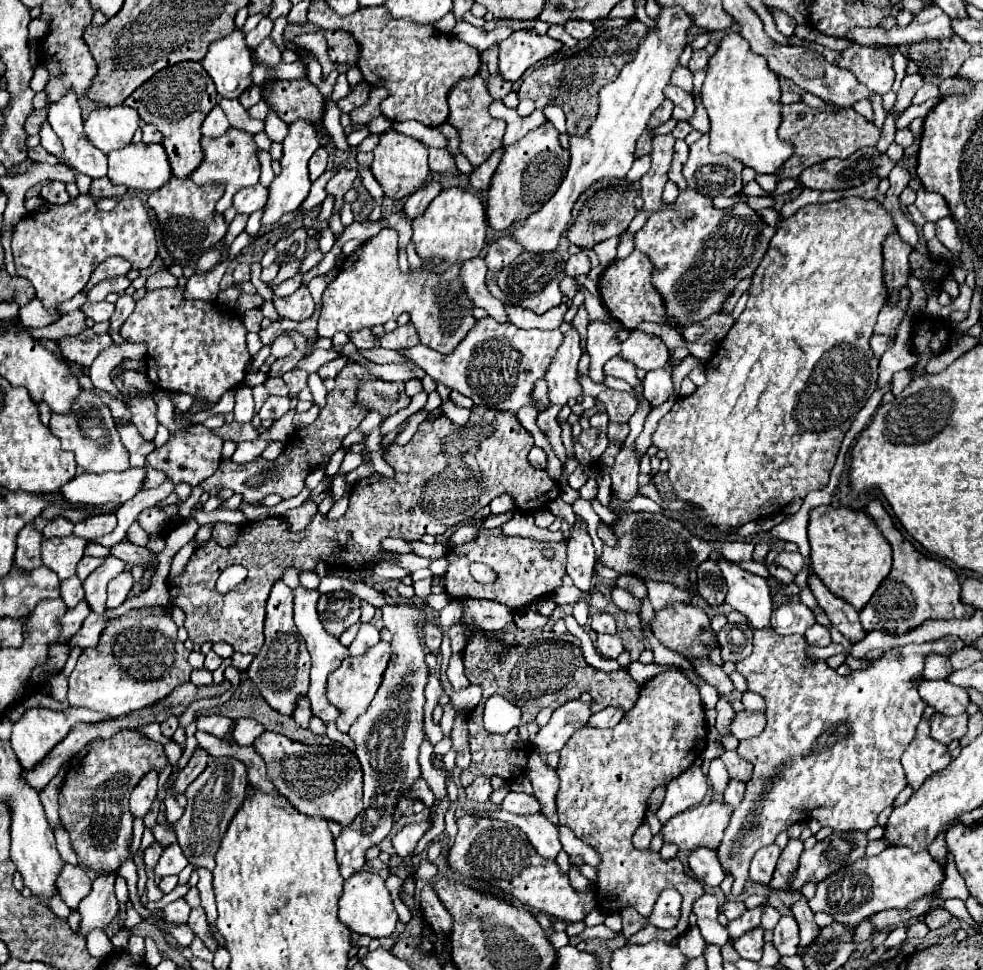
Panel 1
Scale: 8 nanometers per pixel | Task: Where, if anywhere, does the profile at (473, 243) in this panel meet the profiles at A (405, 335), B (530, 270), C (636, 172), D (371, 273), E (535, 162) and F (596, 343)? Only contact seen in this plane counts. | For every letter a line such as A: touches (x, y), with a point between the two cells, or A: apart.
A: apart
B: apart
C: apart
D: touches (440, 272)
E: touches (486, 216)
F: apart

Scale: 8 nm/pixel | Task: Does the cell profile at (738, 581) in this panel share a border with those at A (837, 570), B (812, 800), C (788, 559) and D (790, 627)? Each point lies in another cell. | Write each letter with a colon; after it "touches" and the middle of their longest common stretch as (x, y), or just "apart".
A: apart
B: touches (761, 629)
C: apart
D: touches (770, 616)

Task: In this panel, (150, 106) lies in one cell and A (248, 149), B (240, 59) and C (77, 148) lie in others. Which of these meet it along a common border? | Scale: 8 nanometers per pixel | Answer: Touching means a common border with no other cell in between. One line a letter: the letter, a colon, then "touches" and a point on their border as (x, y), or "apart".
A: touches (201, 159)
B: touches (211, 78)
C: apart

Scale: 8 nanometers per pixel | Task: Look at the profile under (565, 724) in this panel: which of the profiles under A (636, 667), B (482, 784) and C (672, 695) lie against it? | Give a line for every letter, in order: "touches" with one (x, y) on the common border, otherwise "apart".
A: apart
B: apart
C: touches (572, 734)

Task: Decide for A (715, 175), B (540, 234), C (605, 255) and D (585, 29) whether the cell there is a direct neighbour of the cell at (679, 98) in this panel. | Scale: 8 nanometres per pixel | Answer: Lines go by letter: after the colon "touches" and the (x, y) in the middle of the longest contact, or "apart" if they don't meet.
A: apart
B: touches (663, 91)
C: apart
D: apart

